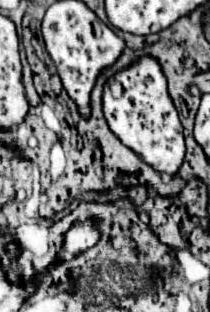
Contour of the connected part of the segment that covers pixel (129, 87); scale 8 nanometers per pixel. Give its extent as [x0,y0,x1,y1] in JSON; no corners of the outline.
[104,57,186,177]

